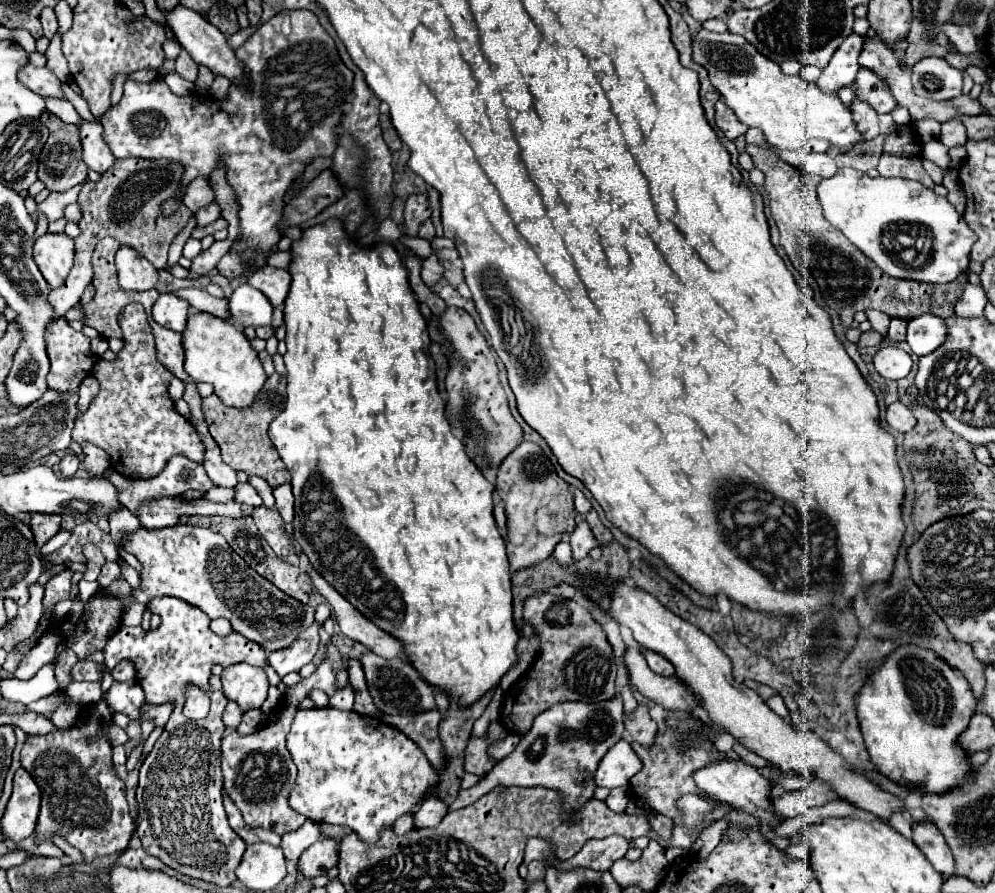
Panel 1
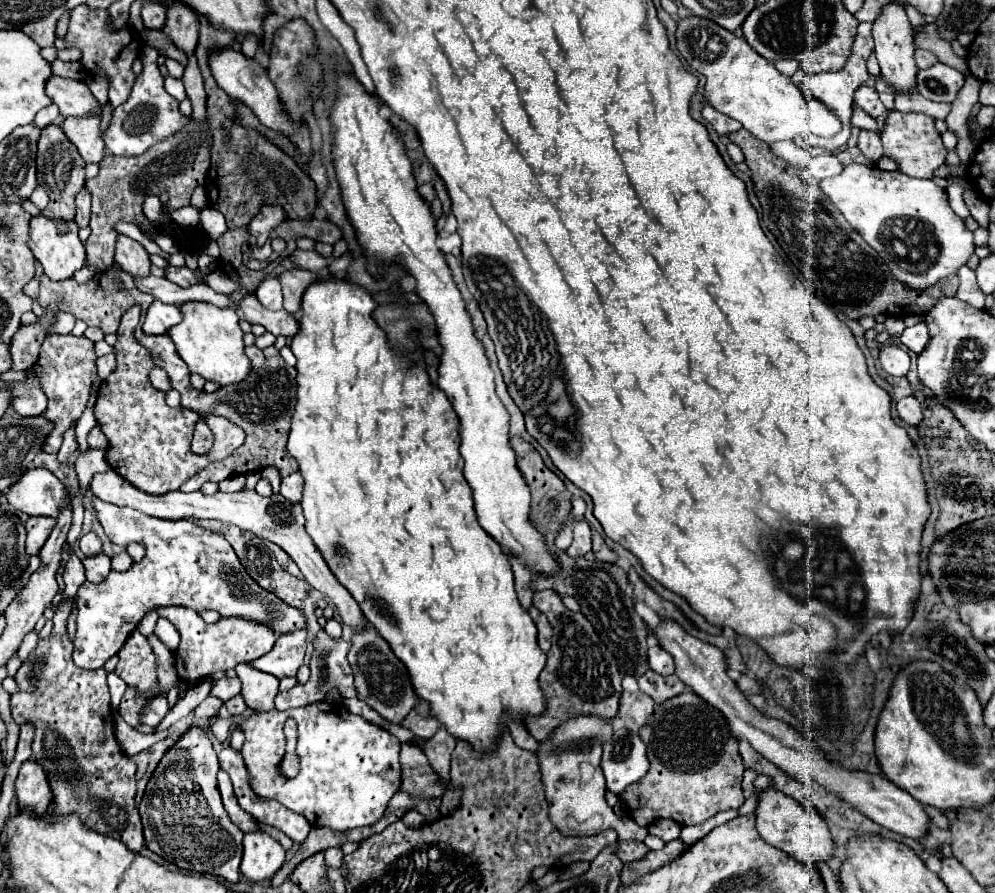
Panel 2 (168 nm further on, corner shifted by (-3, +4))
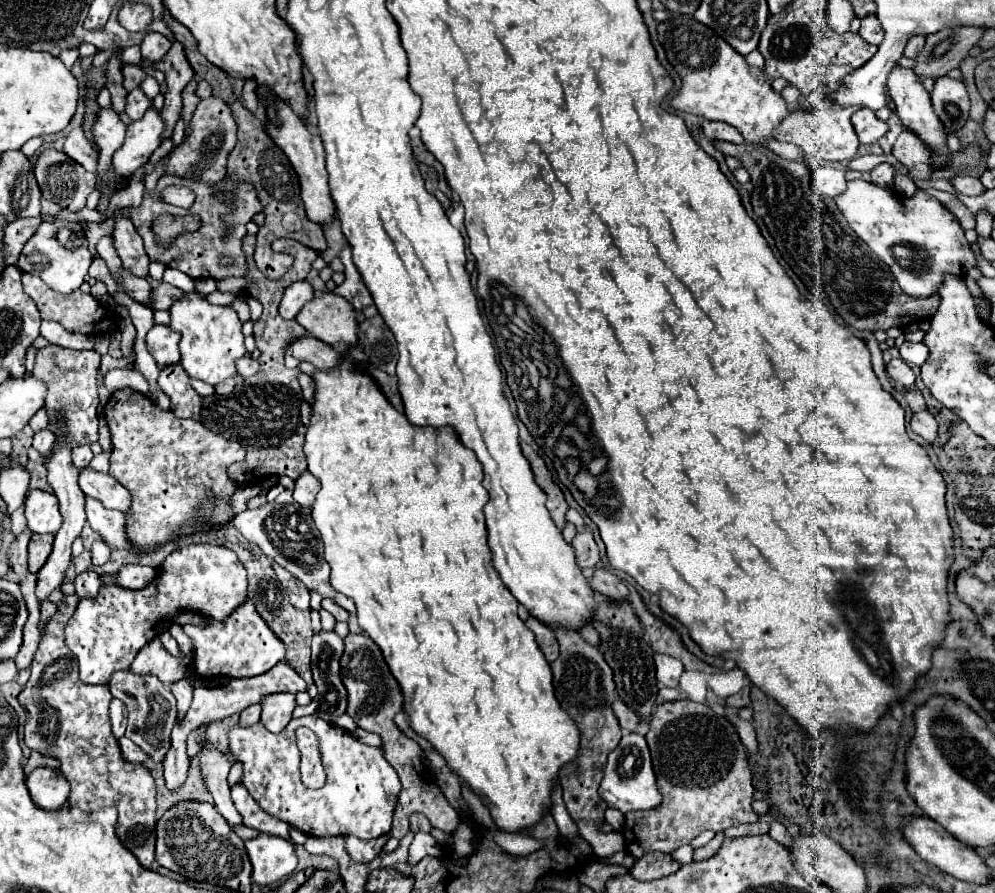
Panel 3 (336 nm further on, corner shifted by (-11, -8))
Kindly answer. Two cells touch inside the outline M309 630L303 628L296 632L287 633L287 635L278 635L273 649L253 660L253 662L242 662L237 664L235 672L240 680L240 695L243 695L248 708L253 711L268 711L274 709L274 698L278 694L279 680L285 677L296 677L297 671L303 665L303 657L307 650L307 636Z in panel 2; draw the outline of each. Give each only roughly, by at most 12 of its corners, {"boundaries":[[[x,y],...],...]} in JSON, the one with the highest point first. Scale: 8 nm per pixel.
{"boundaries":[[[309,630],[278,635],[273,649],[250,662],[276,678],[296,677]],[[246,662],[234,669],[248,708],[274,709],[280,678]]]}

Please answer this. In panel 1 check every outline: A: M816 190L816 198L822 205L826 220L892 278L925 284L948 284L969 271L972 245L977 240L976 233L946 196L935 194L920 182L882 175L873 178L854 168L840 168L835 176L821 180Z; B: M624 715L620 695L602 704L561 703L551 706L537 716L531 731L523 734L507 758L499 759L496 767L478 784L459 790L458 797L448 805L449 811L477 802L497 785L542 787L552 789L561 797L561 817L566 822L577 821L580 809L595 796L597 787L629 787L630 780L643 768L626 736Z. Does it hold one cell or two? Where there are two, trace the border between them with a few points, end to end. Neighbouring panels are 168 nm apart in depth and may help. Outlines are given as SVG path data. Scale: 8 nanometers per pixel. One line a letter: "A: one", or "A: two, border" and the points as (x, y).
A: one
B: two, border (626, 738), (616, 741), (601, 757), (594, 773), (594, 780), (597, 786)

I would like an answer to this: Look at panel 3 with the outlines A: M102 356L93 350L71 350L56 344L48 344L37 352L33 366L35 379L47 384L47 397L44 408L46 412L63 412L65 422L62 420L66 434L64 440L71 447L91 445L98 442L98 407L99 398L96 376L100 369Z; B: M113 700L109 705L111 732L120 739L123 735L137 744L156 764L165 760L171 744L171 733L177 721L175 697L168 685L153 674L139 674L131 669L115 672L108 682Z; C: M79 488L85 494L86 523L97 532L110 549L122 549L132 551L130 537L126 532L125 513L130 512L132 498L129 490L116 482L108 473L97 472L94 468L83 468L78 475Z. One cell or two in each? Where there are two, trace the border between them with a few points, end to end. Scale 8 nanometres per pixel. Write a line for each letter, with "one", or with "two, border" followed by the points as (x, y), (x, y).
A: one
B: two, border (114, 699), (118, 699), (125, 707), (124, 734)
C: two, border (86, 497), (94, 497), (105, 507), (124, 513)

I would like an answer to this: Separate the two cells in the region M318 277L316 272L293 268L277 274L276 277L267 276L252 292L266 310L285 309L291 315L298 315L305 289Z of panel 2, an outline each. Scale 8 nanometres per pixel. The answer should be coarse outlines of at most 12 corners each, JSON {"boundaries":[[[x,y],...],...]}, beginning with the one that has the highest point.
{"boundaries":[[[302,268],[277,274],[283,309],[298,315],[305,289],[318,274]],[[267,276],[252,292],[266,310],[283,309],[282,287]]]}

